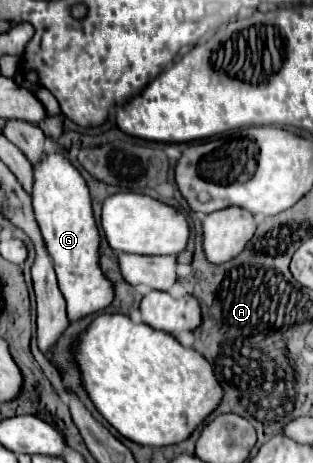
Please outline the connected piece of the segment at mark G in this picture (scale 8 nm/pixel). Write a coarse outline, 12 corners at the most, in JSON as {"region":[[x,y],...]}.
{"region":[[62,154],[32,164],[32,206],[68,320],[104,310],[98,228]]}

